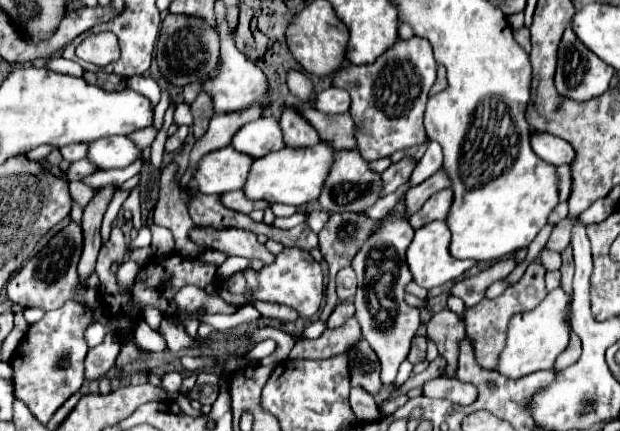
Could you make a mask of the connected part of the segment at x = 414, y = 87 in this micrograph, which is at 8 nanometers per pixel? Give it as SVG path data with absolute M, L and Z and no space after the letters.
M412 37L406 41L398 39L374 63L360 65L360 67L358 65L346 65L332 75L332 87L340 87L340 89L346 89L350 93L350 99L352 99L350 115L356 121L356 125L370 121L374 127L374 137L356 135L356 151L362 155L362 159L376 161L382 157L390 157L396 151L420 147L426 143L426 131L422 125L422 117L424 117L424 107L428 101L428 91L434 85L434 79L436 79L436 61L432 55L432 47L428 41L424 41L420 37Z

